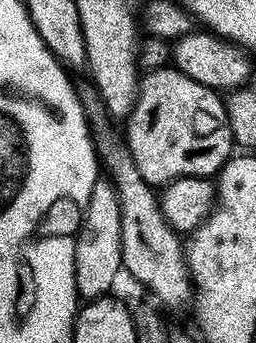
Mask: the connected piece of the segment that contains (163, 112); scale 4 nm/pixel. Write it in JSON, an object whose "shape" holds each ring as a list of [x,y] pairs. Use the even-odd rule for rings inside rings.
{"shape":[[[175,67],[150,69],[140,78],[133,110],[124,125],[125,146],[139,174],[152,187],[167,186],[180,177],[212,178],[235,153],[233,132],[218,90],[187,79]]]}

